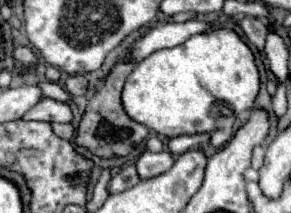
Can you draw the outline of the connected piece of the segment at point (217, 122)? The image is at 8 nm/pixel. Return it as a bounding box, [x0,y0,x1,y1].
[122,30,260,138]

